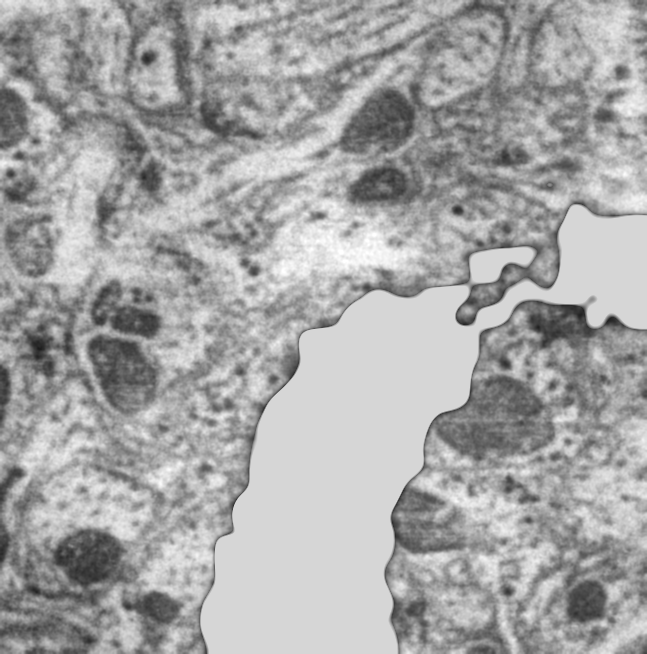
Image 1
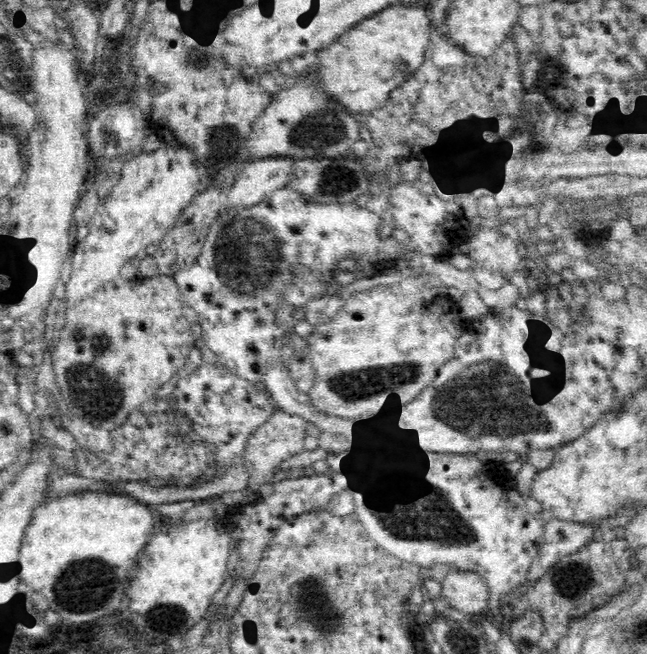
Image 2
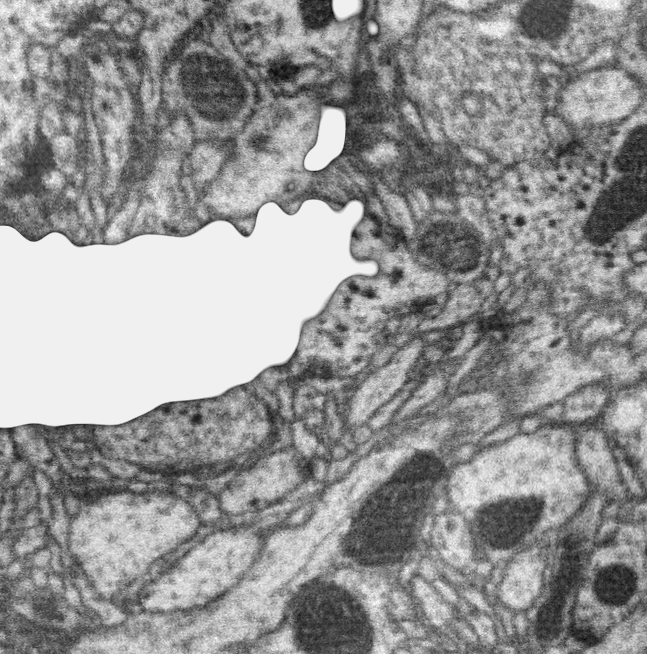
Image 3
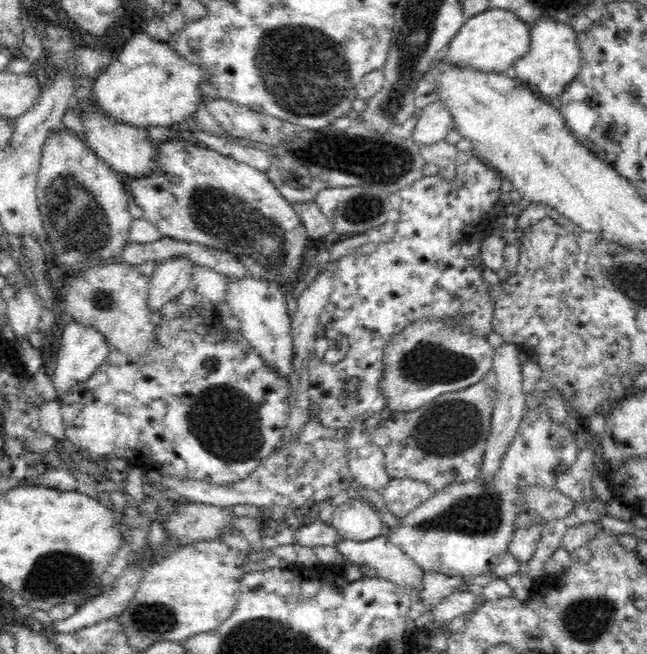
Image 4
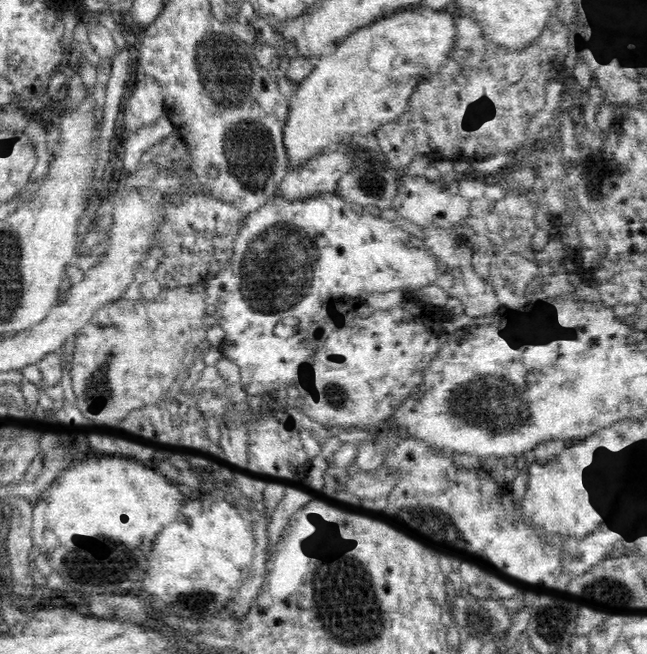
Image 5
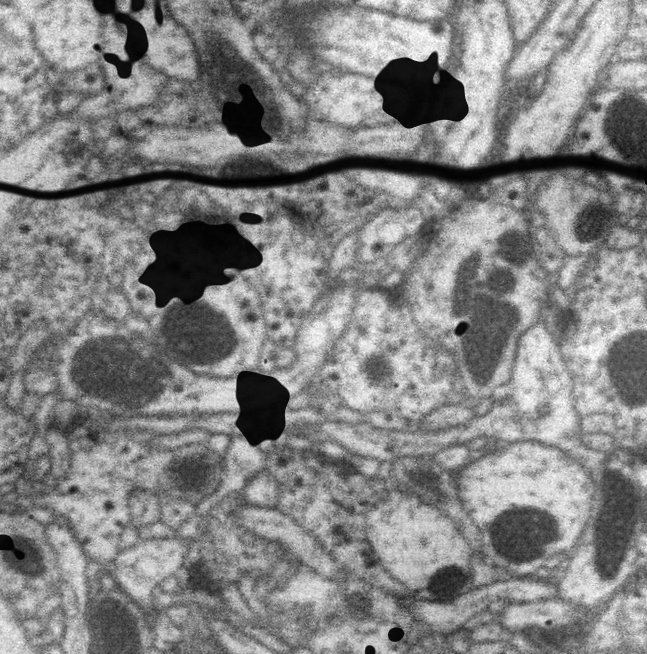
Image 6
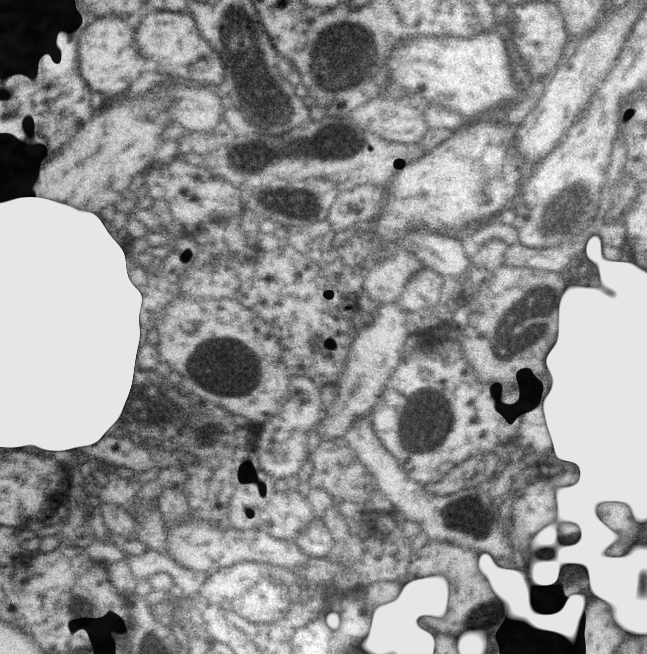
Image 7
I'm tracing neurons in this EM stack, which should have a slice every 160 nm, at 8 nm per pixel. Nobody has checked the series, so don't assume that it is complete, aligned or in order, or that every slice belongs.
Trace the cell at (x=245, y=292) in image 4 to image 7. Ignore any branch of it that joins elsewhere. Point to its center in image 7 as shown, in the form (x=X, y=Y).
(x=373, y=357)

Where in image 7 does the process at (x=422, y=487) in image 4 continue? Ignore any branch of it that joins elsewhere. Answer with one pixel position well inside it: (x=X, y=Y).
(x=249, y=497)

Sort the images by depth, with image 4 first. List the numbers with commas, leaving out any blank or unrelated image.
4, 7, 6, 1, 2, 5, 3

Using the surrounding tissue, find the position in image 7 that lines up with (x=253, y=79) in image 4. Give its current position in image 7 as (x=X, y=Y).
(x=385, y=69)

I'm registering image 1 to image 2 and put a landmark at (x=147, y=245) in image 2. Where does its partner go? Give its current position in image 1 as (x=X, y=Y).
(x=192, y=228)

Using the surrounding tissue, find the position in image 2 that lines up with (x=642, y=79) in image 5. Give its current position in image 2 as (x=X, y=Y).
(x=603, y=70)

